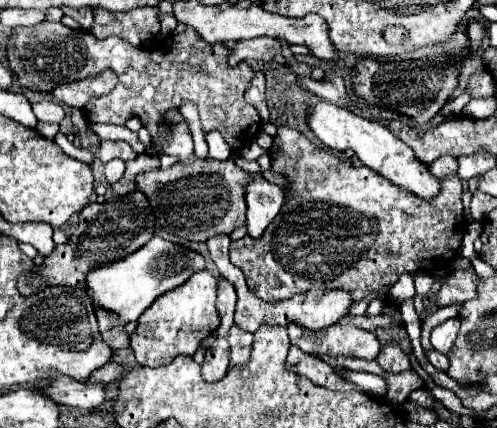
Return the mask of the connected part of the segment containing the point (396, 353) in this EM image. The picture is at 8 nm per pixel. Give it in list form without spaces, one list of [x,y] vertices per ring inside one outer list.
[[[394,342],[388,344],[386,348],[382,348],[380,350],[380,356],[376,360],[388,372],[404,372],[404,370],[410,370],[410,360],[402,352],[402,348],[398,344],[394,344]]]

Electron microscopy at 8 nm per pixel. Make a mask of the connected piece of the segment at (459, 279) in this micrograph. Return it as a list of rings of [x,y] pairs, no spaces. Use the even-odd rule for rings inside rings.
[[[472,268],[468,270],[454,270],[446,282],[442,284],[440,292],[436,294],[434,302],[438,308],[450,306],[450,304],[462,304],[476,296],[476,286],[478,286],[478,276],[474,274]]]

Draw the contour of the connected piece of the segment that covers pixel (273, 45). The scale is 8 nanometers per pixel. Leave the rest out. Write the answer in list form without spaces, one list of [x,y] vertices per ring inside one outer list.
[[[252,38],[252,40],[240,40],[236,42],[234,50],[230,52],[230,64],[236,66],[238,62],[244,60],[272,60],[274,56],[278,56],[282,52],[280,42],[276,38]]]

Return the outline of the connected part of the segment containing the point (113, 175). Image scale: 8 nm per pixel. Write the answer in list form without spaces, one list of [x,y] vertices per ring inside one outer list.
[[[110,160],[106,166],[104,166],[104,176],[110,184],[118,182],[120,176],[124,174],[124,162],[122,160]]]

